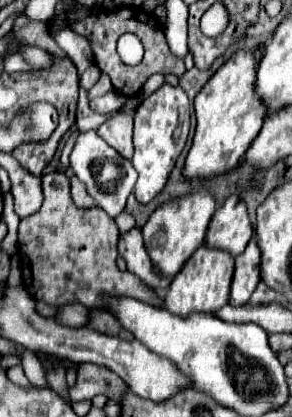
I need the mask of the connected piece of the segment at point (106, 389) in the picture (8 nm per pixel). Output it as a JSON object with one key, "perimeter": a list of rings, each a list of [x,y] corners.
{"perimeter":[[[81,363],[77,371],[77,383],[69,391],[71,401],[91,401],[95,395],[101,393],[107,397],[125,397],[127,385],[113,371],[91,363]]]}

